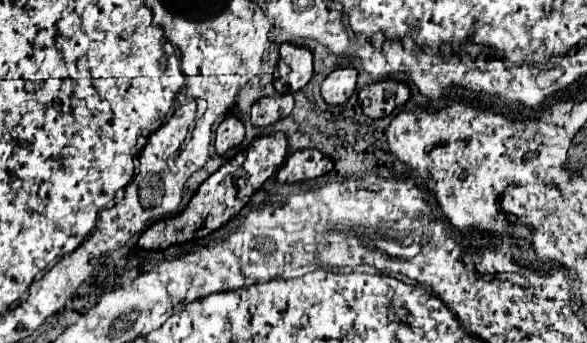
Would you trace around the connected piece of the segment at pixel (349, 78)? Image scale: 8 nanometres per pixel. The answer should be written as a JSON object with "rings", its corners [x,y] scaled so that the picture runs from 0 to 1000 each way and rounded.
{"rings":[[[579,187],[576,198],[569,198],[549,239],[549,286],[566,303],[566,309],[576,309],[576,303],[586,303],[603,257],[606,257],[606,222],[610,222],[610,204],[596,187]]]}

